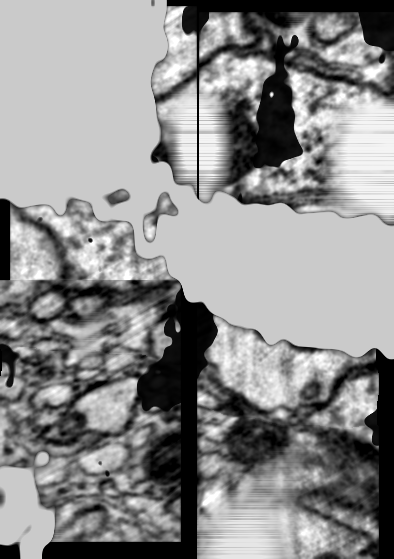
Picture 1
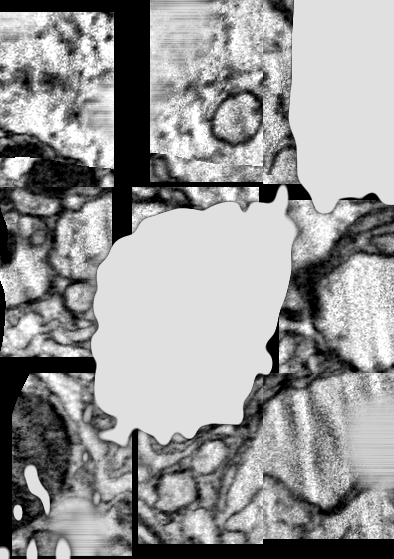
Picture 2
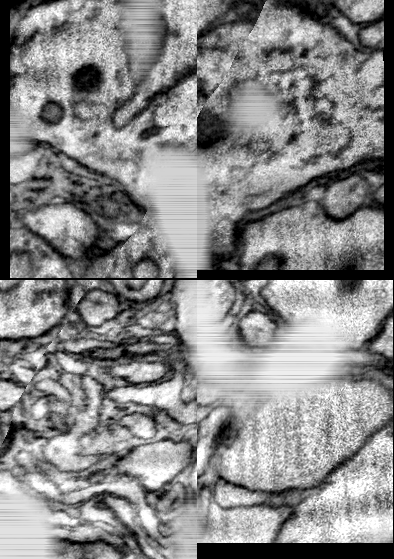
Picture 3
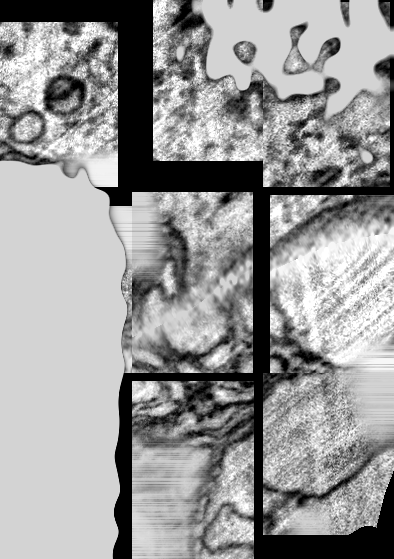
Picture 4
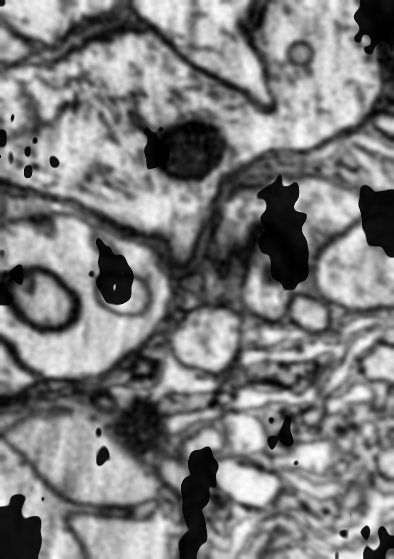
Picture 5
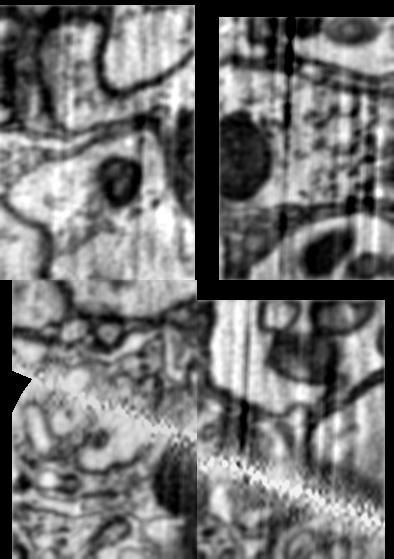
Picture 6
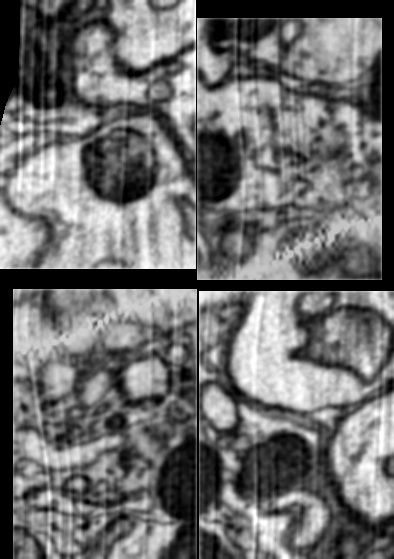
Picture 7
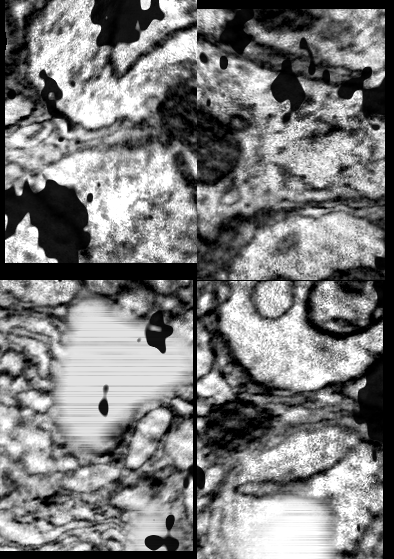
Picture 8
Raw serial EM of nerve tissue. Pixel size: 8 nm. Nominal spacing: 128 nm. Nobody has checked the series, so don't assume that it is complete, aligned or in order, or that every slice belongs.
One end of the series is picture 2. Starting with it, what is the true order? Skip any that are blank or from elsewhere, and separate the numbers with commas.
2, 4, 3, 5, 8, 1, 6, 7

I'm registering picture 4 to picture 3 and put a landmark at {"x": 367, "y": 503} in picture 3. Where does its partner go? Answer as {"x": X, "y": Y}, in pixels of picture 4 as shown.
{"x": 368, "y": 504}

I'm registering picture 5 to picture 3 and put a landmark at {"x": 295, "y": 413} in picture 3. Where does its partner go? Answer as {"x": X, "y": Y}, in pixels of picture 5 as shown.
{"x": 97, "y": 442}

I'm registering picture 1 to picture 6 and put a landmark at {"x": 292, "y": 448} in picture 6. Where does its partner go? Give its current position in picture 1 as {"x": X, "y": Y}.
{"x": 313, "y": 450}

